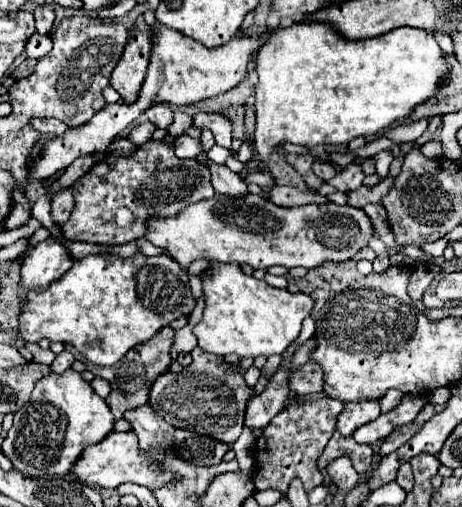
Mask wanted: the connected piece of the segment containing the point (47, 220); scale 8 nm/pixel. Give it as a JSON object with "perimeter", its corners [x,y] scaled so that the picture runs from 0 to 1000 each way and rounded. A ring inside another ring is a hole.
{"perimeter":[[[87,387],[87,391],[78,394],[78,402],[69,406],[69,426],[74,426],[78,434],[87,434],[91,446],[113,458],[113,465],[134,465],[130,454],[126,454],[126,446],[117,442],[117,434],[113,434],[113,426],[108,426],[108,391],[104,391],[104,387]]]}

